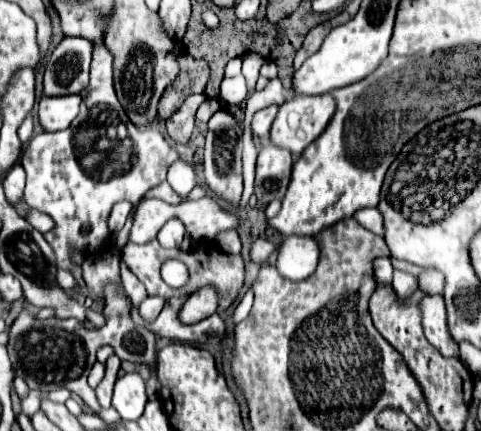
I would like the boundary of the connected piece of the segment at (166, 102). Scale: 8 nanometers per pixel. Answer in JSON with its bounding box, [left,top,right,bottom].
[158,55,210,119]

